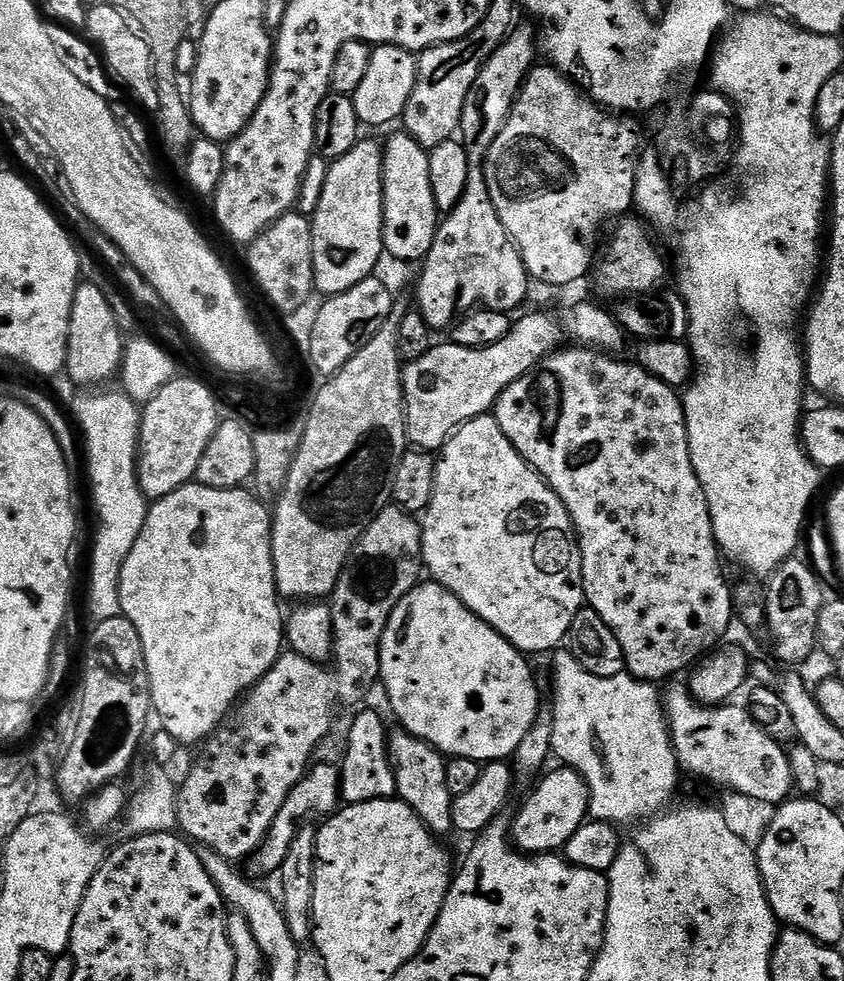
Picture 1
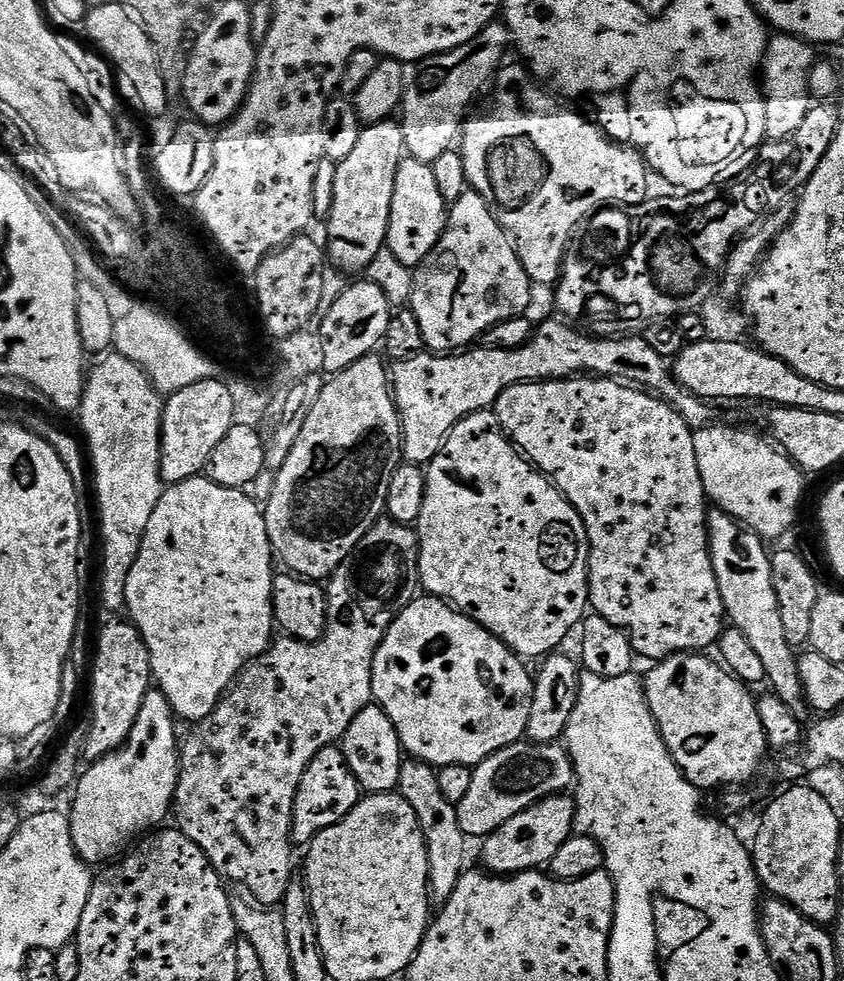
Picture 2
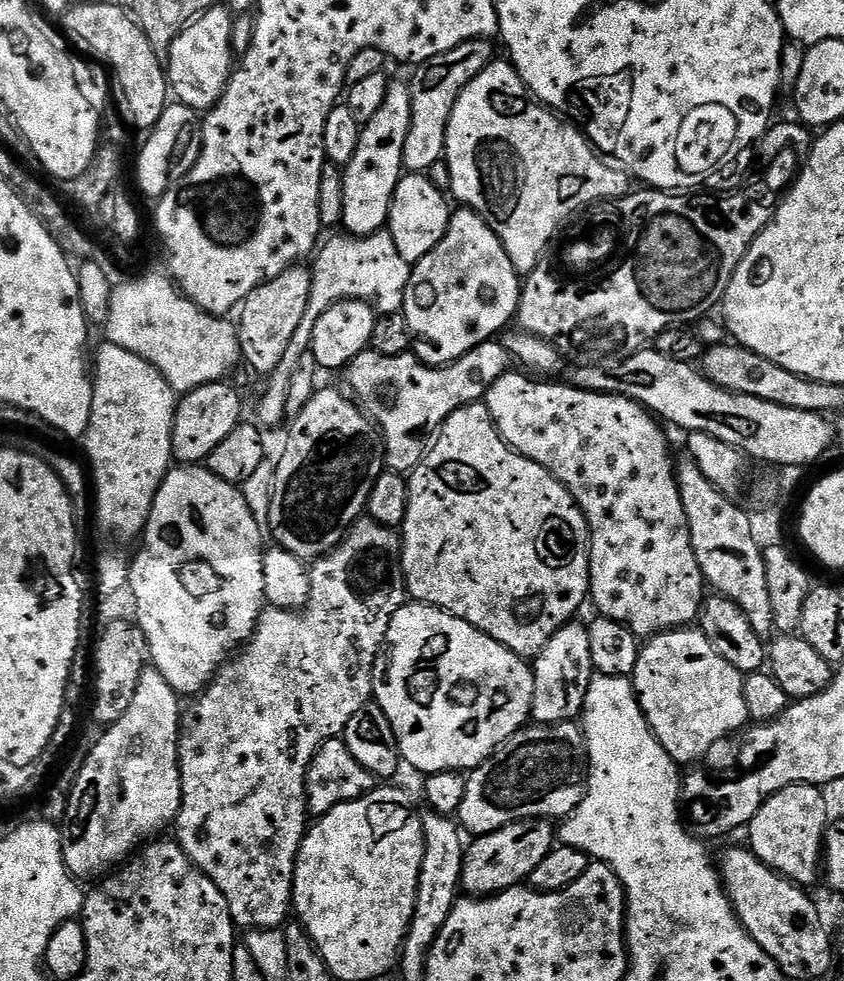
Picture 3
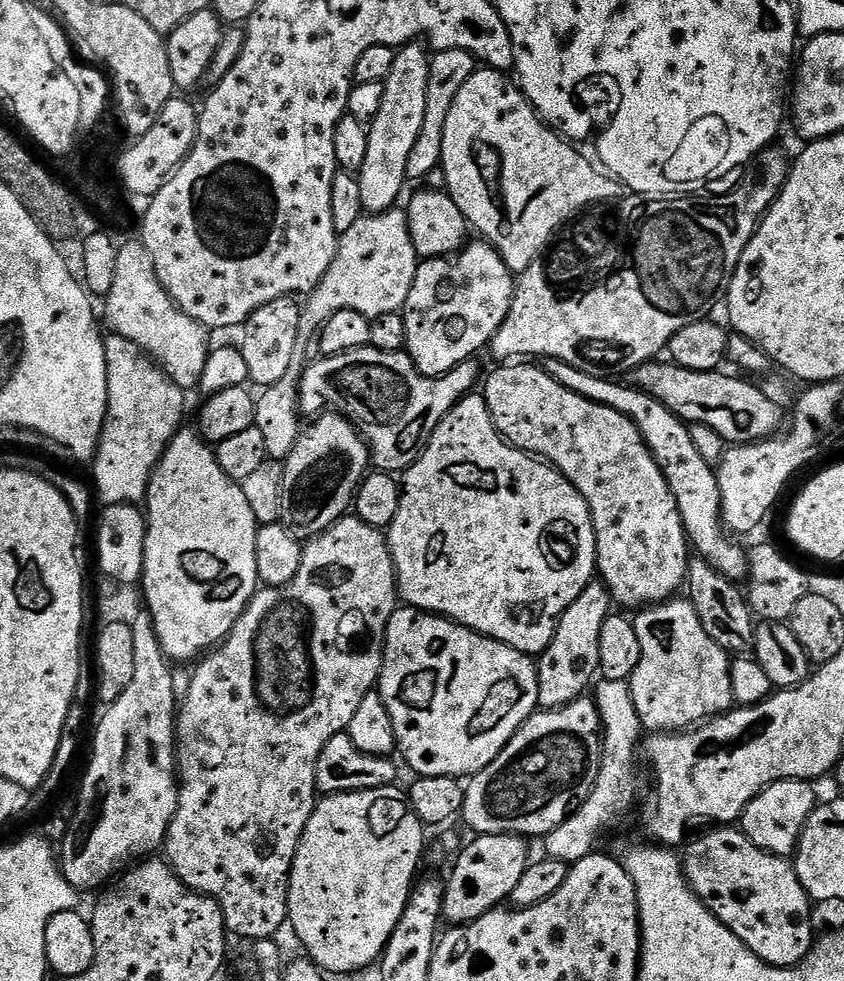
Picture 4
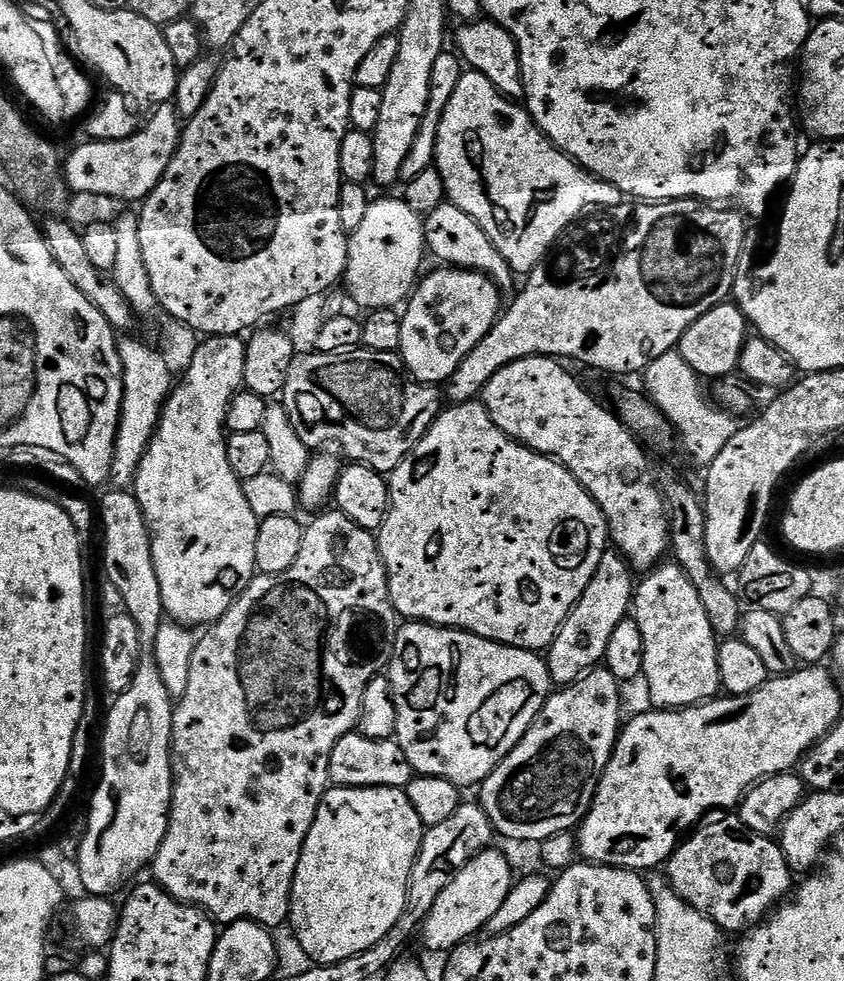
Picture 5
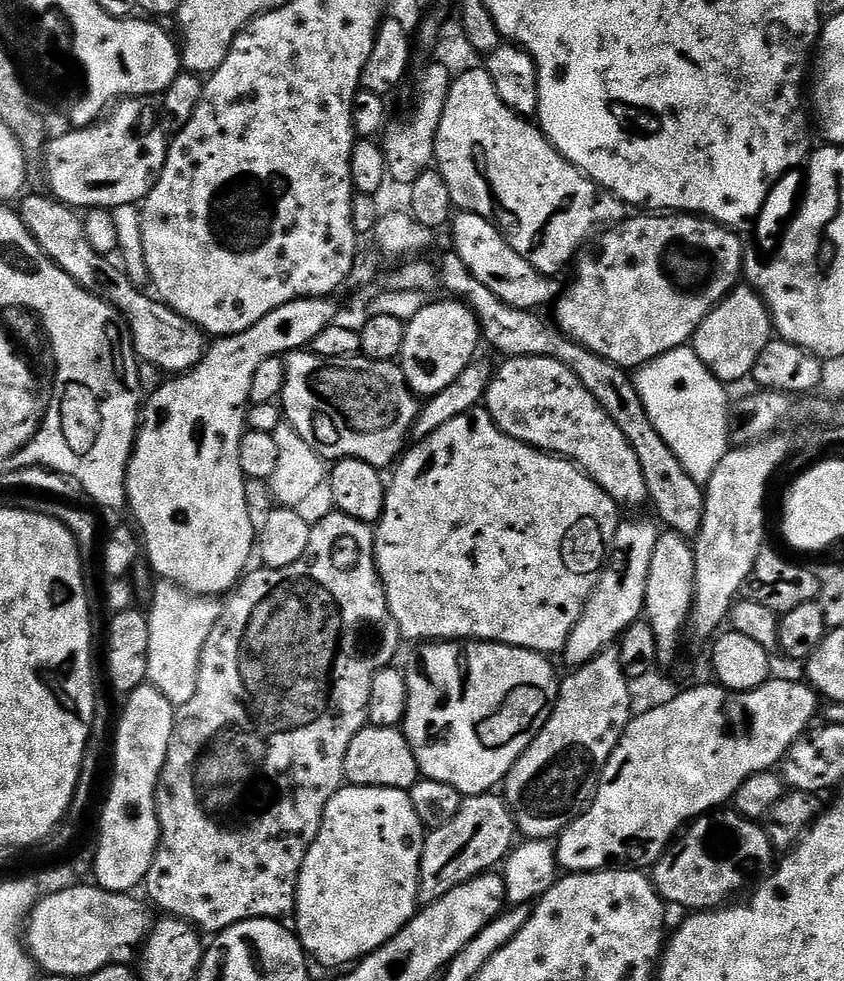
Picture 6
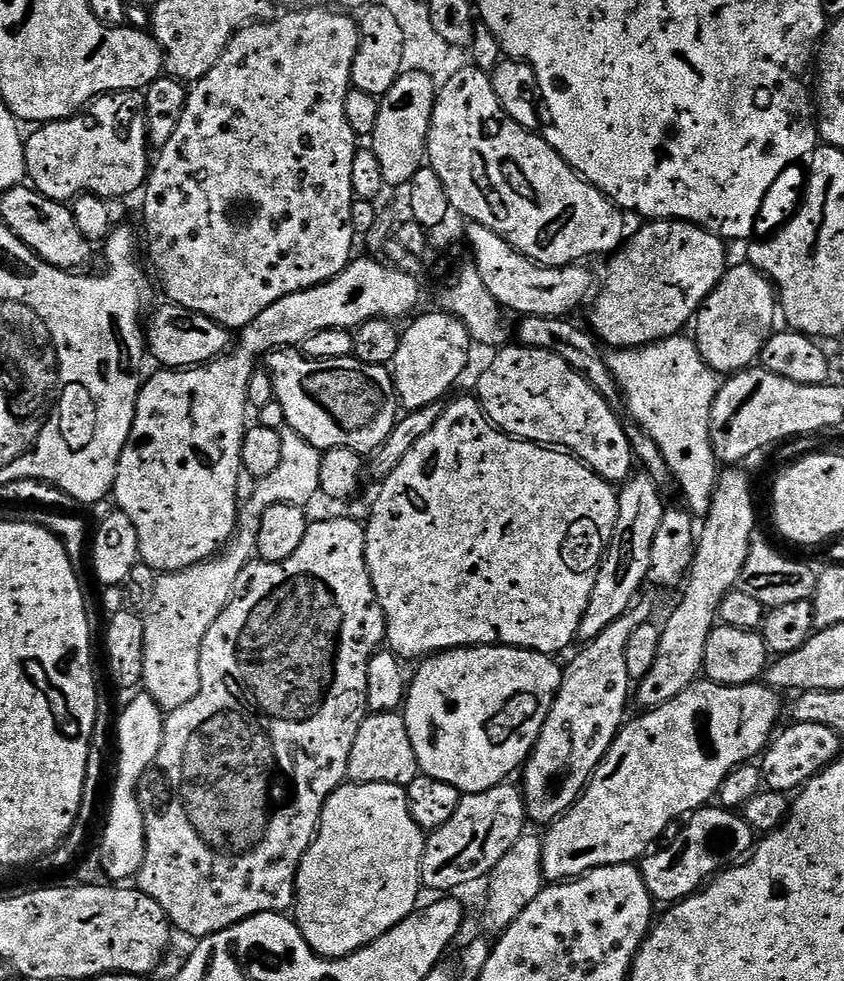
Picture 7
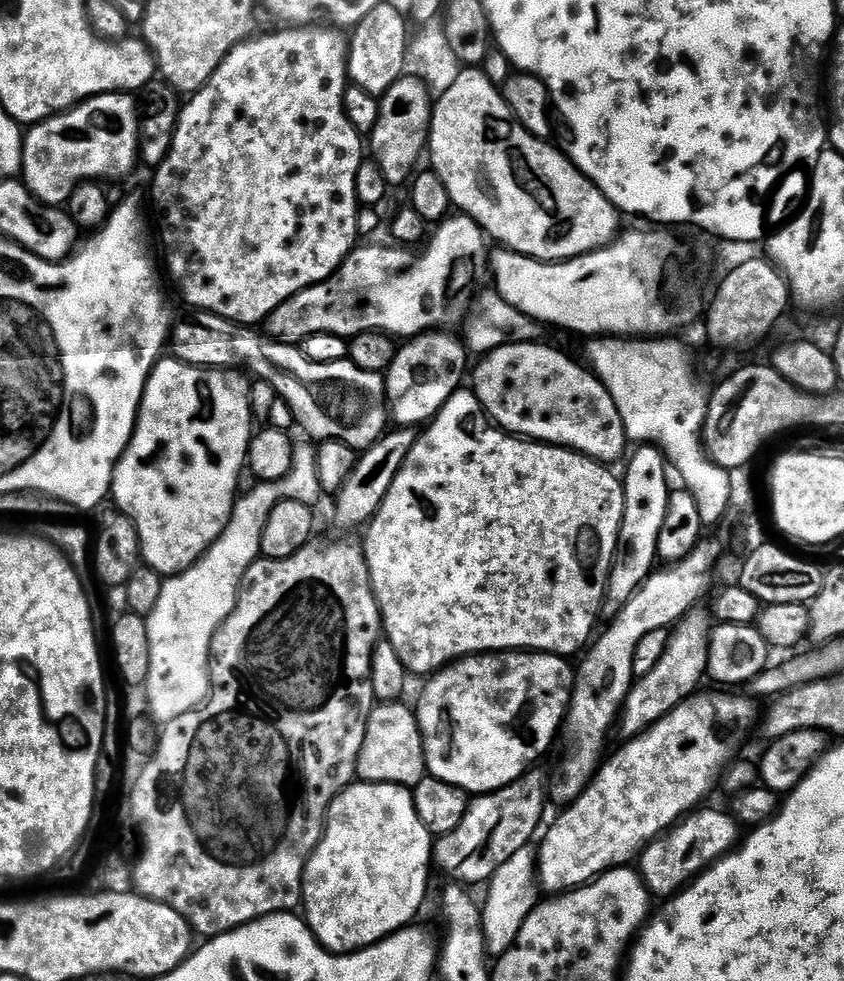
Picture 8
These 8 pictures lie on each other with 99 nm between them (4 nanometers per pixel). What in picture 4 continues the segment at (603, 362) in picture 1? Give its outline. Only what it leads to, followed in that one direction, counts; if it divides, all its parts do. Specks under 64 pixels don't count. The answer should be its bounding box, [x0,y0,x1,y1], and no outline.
[482,362,690,610]

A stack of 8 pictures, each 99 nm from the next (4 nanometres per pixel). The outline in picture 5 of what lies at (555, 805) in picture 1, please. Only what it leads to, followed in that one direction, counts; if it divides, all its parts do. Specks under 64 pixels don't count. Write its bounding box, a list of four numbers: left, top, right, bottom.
[422,847,514,954]

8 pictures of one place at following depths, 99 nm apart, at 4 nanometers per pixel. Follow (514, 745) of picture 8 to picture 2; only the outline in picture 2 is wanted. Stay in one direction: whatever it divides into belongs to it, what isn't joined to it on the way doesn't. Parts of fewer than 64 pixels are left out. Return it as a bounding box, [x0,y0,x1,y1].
[372,594,534,769]

